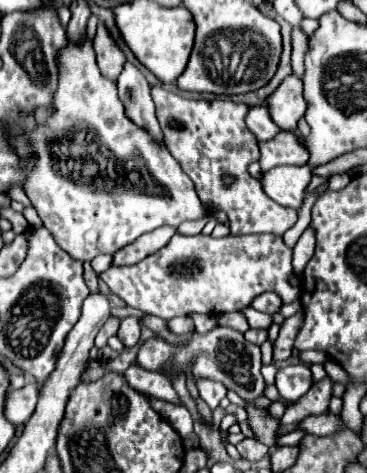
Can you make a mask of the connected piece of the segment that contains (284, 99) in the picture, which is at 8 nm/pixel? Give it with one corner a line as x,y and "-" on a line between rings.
294,74
288,76
280,88
268,98
270,116
282,130
296,130
298,120
306,112
306,100
302,96
302,80

